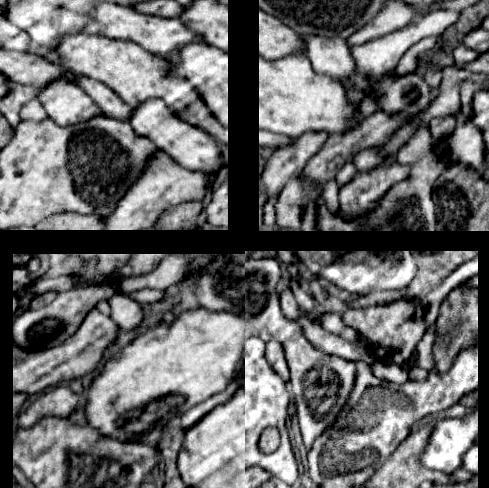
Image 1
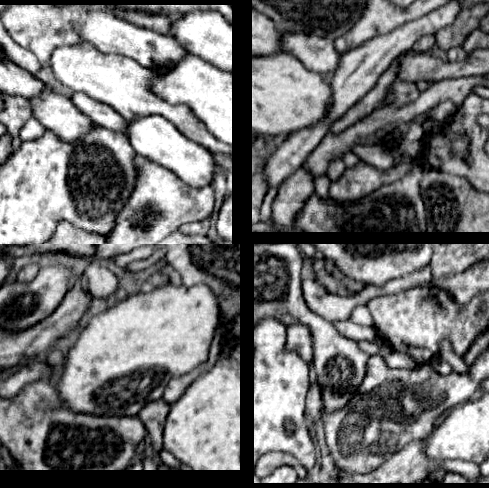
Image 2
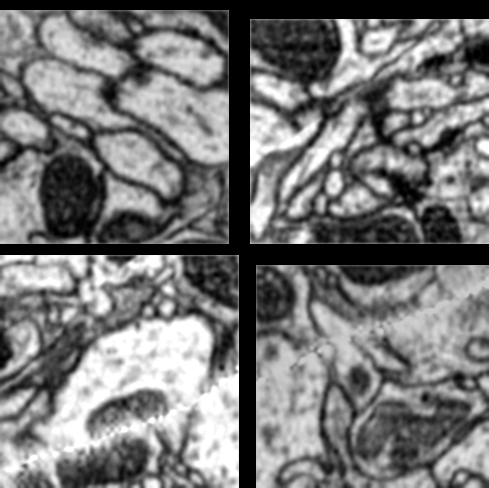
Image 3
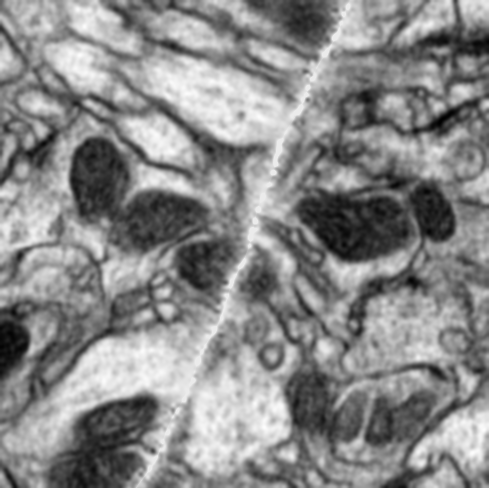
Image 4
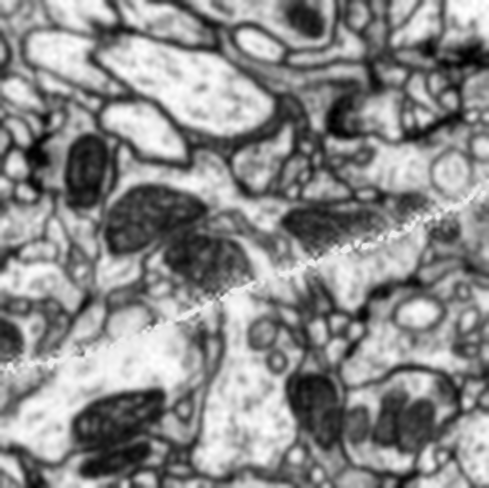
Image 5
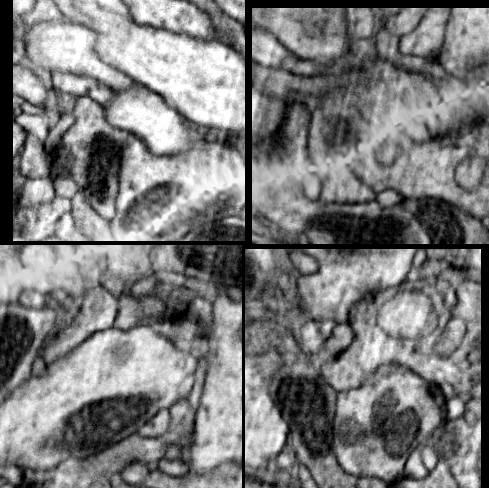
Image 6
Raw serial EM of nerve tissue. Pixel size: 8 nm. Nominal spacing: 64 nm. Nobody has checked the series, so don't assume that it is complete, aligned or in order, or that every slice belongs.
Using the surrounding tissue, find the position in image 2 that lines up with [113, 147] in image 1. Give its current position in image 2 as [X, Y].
[117, 166]

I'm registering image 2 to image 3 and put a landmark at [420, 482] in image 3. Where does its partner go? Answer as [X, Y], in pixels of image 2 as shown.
[400, 470]

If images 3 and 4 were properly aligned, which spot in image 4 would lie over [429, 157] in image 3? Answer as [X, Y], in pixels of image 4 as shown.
[422, 138]

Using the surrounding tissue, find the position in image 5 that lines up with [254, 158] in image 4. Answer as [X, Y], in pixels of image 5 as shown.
[246, 153]

